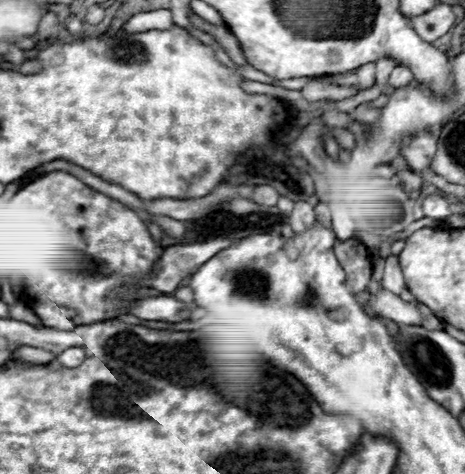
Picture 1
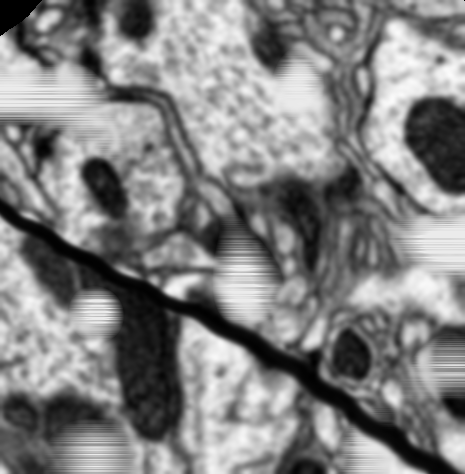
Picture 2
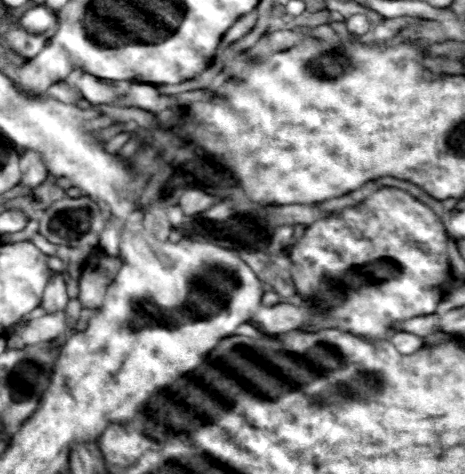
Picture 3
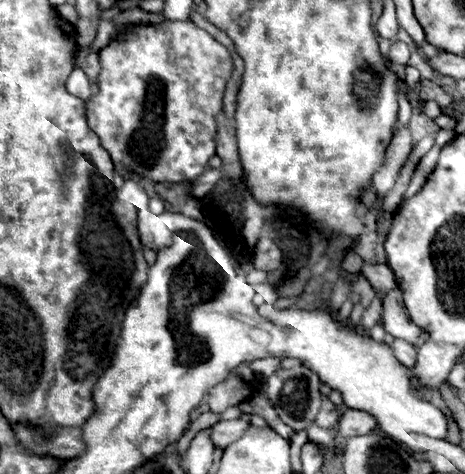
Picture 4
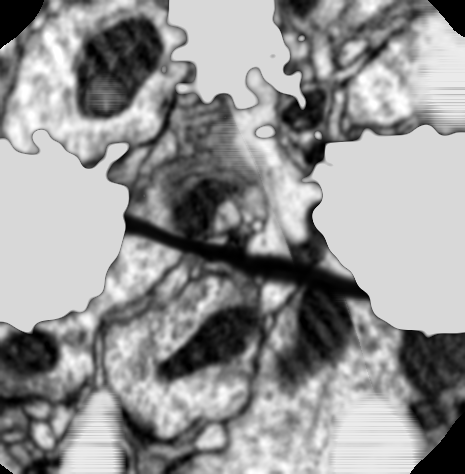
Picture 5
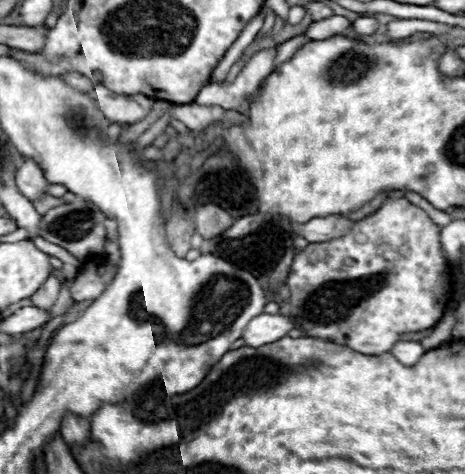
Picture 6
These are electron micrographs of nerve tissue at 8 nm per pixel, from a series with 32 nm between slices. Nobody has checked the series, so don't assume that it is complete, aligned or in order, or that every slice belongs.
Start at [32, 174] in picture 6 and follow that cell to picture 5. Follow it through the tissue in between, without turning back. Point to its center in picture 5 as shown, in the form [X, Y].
[296, 49]

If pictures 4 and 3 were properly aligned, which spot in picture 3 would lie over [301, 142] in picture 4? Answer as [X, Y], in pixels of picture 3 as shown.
[296, 140]

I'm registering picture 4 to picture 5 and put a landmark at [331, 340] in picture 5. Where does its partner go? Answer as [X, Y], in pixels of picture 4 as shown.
[91, 241]

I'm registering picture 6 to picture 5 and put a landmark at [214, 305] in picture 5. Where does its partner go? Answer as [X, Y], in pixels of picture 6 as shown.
[315, 279]

